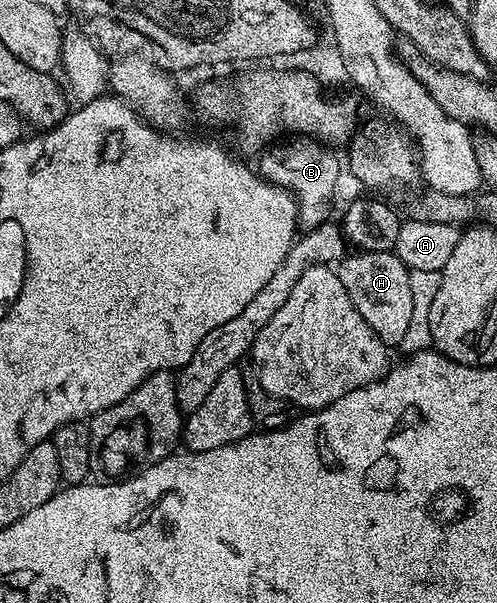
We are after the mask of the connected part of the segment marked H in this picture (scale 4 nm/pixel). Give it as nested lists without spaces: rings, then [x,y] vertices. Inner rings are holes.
[[[393,251],[360,252],[347,254],[337,261],[336,271],[340,282],[344,282],[344,290],[348,290],[348,298],[352,298],[352,306],[360,310],[364,322],[372,326],[376,338],[387,346],[401,345],[408,322],[412,322],[412,286],[408,286],[410,269],[400,262]]]

